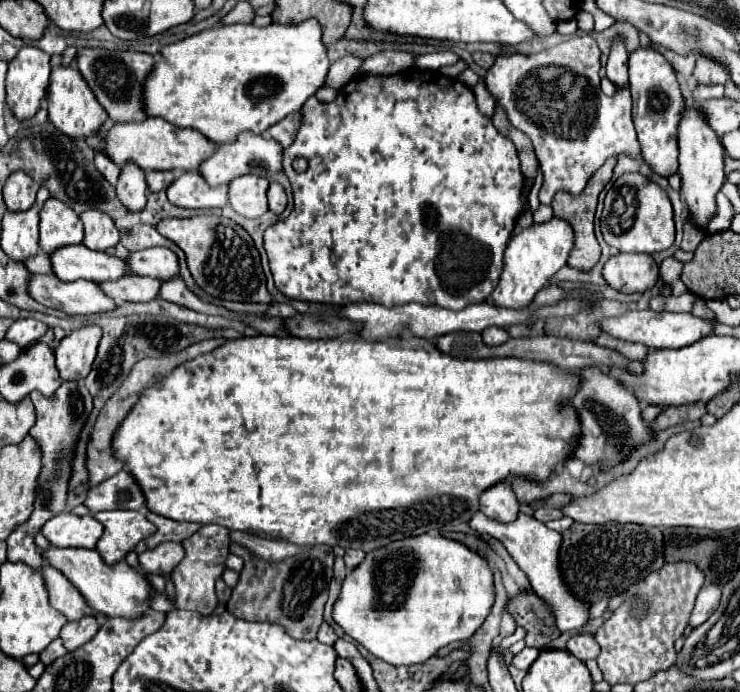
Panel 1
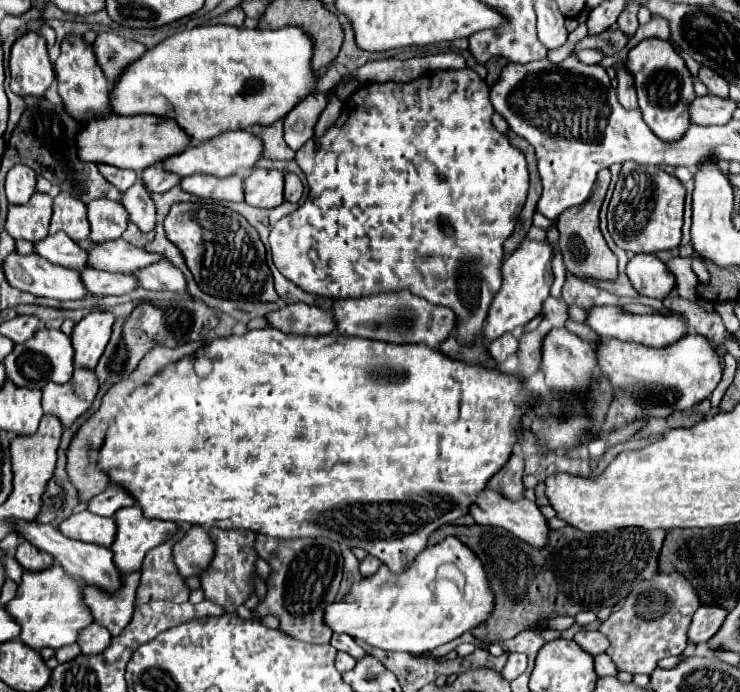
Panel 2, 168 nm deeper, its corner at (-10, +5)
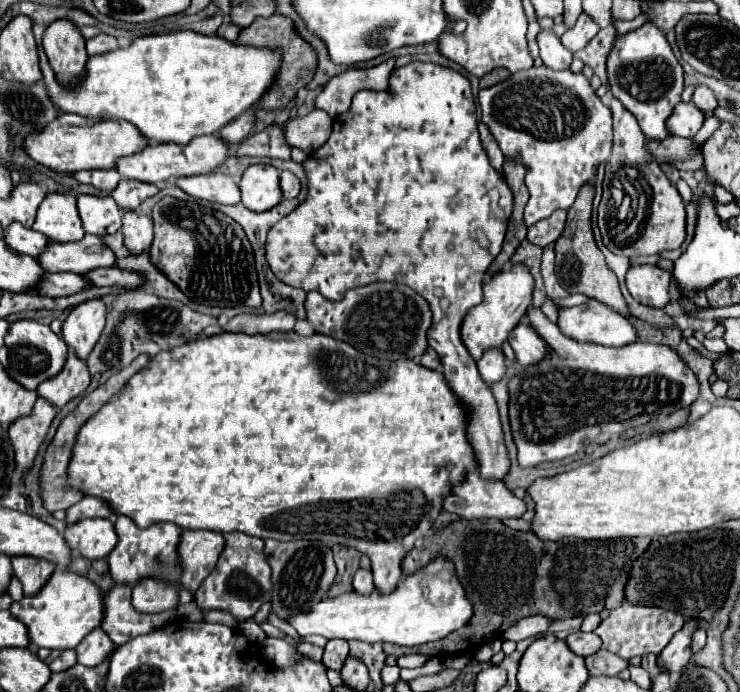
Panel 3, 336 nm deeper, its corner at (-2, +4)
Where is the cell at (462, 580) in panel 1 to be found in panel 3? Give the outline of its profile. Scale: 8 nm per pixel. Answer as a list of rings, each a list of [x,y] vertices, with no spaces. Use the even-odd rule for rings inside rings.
[[[435,558],[431,564],[421,568],[417,574],[403,576],[397,590],[389,596],[373,590],[369,596],[355,592],[341,594],[337,598],[323,598],[315,608],[291,616],[287,620],[301,636],[319,634],[325,638],[365,640],[365,642],[391,642],[399,646],[419,646],[445,638],[467,624],[473,614],[473,606],[465,596],[463,586],[455,576],[451,560]]]

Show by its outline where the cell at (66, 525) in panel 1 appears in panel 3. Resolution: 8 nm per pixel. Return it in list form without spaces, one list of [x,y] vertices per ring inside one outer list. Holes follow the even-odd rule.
[[[87,518],[83,522],[67,526],[63,536],[75,554],[89,560],[107,558],[117,544],[115,526],[109,518]]]

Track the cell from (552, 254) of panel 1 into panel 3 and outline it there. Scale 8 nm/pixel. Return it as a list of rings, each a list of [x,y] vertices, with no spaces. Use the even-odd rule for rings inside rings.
[[[523,264],[511,266],[499,274],[493,274],[489,282],[483,286],[483,302],[471,308],[467,316],[463,318],[463,344],[467,346],[467,352],[473,356],[473,360],[479,360],[485,350],[501,348],[501,344],[507,340],[511,328],[525,316],[527,308],[531,306],[531,292],[533,292],[533,276]]]

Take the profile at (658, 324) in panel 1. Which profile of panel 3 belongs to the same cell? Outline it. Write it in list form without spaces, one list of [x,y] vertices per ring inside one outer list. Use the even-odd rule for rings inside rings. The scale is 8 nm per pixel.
[[[587,300],[581,306],[559,310],[557,326],[565,336],[579,342],[621,346],[637,340],[629,318],[623,318],[597,300]]]

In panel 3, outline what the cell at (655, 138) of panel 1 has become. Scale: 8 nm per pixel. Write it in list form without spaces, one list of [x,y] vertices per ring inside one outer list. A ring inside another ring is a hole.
[[[651,22],[615,36],[613,48],[607,56],[607,78],[611,94],[637,118],[641,132],[651,140],[663,140],[669,136],[665,126],[675,104],[681,102],[683,92],[683,68],[677,62],[665,34]]]

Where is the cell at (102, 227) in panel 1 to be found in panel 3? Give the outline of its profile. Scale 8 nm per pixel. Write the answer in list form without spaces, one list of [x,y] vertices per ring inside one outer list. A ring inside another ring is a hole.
[[[81,194],[77,196],[77,208],[83,220],[83,230],[89,234],[105,236],[105,234],[115,234],[121,228],[123,212],[111,196],[99,198],[99,196]]]

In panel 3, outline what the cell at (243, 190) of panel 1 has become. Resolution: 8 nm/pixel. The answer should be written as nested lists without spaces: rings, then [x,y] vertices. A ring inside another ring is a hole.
[[[253,164],[245,170],[241,182],[241,202],[253,212],[265,212],[279,204],[281,188],[279,188],[279,172],[267,164]]]

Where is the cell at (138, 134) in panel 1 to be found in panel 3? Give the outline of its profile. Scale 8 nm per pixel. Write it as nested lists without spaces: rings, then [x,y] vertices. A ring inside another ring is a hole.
[[[59,114],[51,124],[47,124],[47,128],[43,128],[43,132],[33,132],[23,142],[23,150],[27,156],[31,156],[31,160],[61,174],[115,168],[115,160],[119,156],[131,156],[145,146],[147,140],[141,136],[141,132],[137,132],[137,128],[125,120],[85,120],[83,116],[75,114]]]

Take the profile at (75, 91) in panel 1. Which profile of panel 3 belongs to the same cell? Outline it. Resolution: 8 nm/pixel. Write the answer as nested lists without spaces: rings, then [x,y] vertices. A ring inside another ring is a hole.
[[[55,20],[47,26],[41,44],[59,82],[75,86],[87,64],[85,38],[81,30],[71,20]]]

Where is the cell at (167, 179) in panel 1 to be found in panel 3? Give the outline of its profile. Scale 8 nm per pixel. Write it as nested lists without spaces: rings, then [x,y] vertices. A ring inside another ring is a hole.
[[[121,180],[115,192],[111,192],[111,196],[115,196],[115,202],[119,204],[121,210],[135,210],[145,198],[153,196],[155,192],[159,192],[159,188],[153,184],[143,184],[137,180]]]

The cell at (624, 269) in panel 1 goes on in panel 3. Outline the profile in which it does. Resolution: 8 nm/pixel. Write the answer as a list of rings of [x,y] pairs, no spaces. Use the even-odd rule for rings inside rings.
[[[633,266],[627,272],[627,288],[637,302],[651,308],[665,308],[671,300],[671,272],[659,266]]]

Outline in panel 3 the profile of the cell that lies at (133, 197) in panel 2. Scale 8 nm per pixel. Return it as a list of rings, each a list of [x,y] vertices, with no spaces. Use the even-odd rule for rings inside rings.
[[[125,212],[121,232],[129,254],[139,256],[149,252],[149,246],[153,242],[153,222],[149,216],[139,216],[137,212]]]

